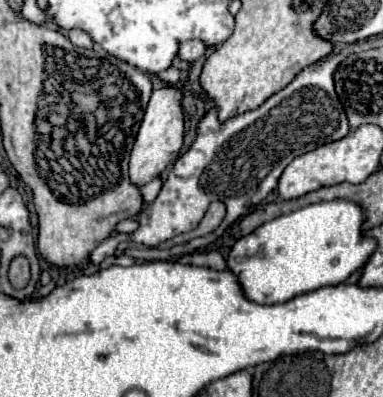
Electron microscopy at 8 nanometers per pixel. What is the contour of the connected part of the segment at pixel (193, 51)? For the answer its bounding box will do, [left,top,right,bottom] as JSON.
[176,41,208,63]

